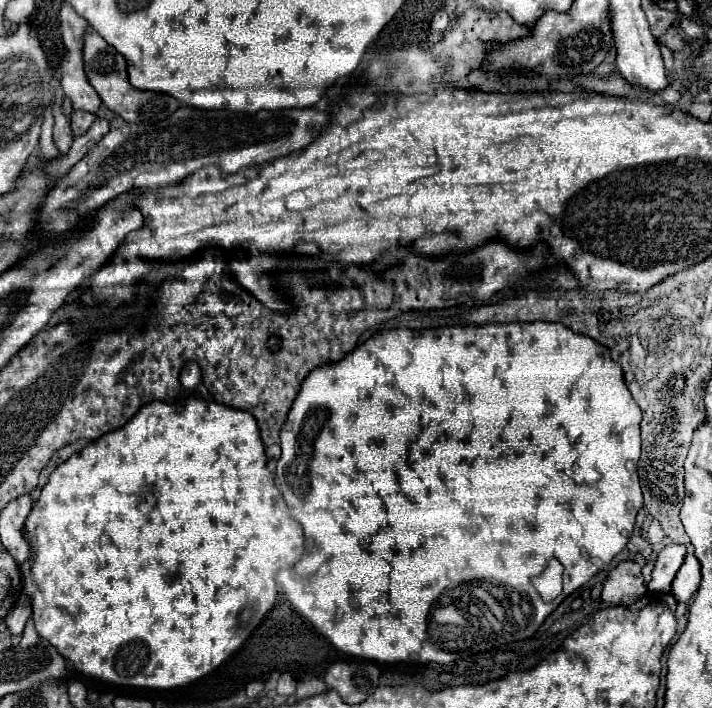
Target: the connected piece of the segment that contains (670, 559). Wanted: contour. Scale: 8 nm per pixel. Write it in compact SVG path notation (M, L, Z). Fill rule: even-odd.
M667 545L663 551L659 551L655 569L653 569L653 579L647 585L649 591L655 591L655 593L671 591L671 583L679 571L679 567L683 565L685 551L687 551L685 545Z

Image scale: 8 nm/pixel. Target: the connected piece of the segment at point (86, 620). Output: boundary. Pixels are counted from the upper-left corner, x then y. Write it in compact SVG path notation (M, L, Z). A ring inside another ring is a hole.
M195 395L181 399L181 403L153 401L129 421L129 425L107 433L93 441L79 453L71 455L59 465L49 483L43 487L39 501L31 509L25 523L25 537L31 543L31 555L20 566L24 592L33 597L33 621L37 633L47 639L79 673L111 685L147 687L147 689L175 689L189 685L223 665L261 623L263 615L273 607L277 597L275 575L283 567L295 565L305 551L305 537L301 525L291 517L281 491L275 487L273 475L267 469L265 445L255 417L249 411L225 407L215 401L205 401ZM143 495L155 495L155 509L143 513L139 501Z

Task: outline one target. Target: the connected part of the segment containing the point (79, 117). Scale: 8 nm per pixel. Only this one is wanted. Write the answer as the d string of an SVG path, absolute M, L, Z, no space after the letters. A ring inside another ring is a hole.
M73 111L71 115L71 129L73 129L73 135L83 135L87 133L87 129L93 125L95 121L95 113L89 113L89 111Z

